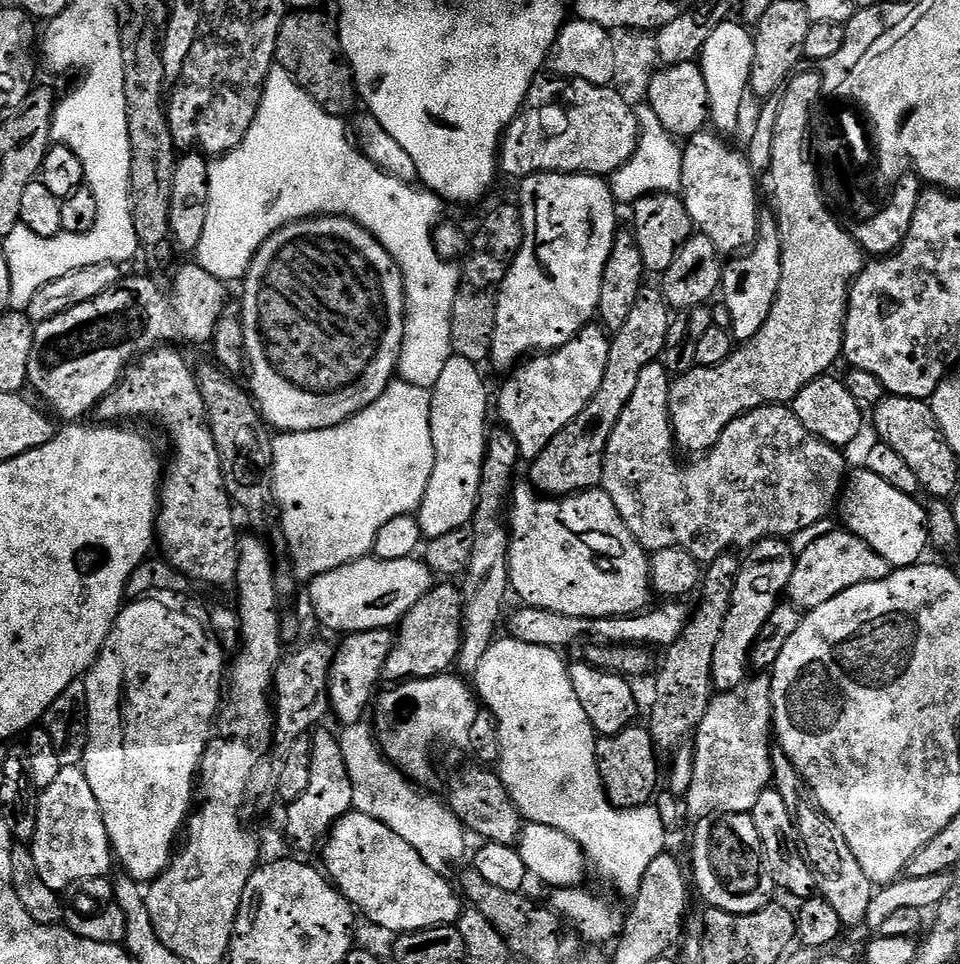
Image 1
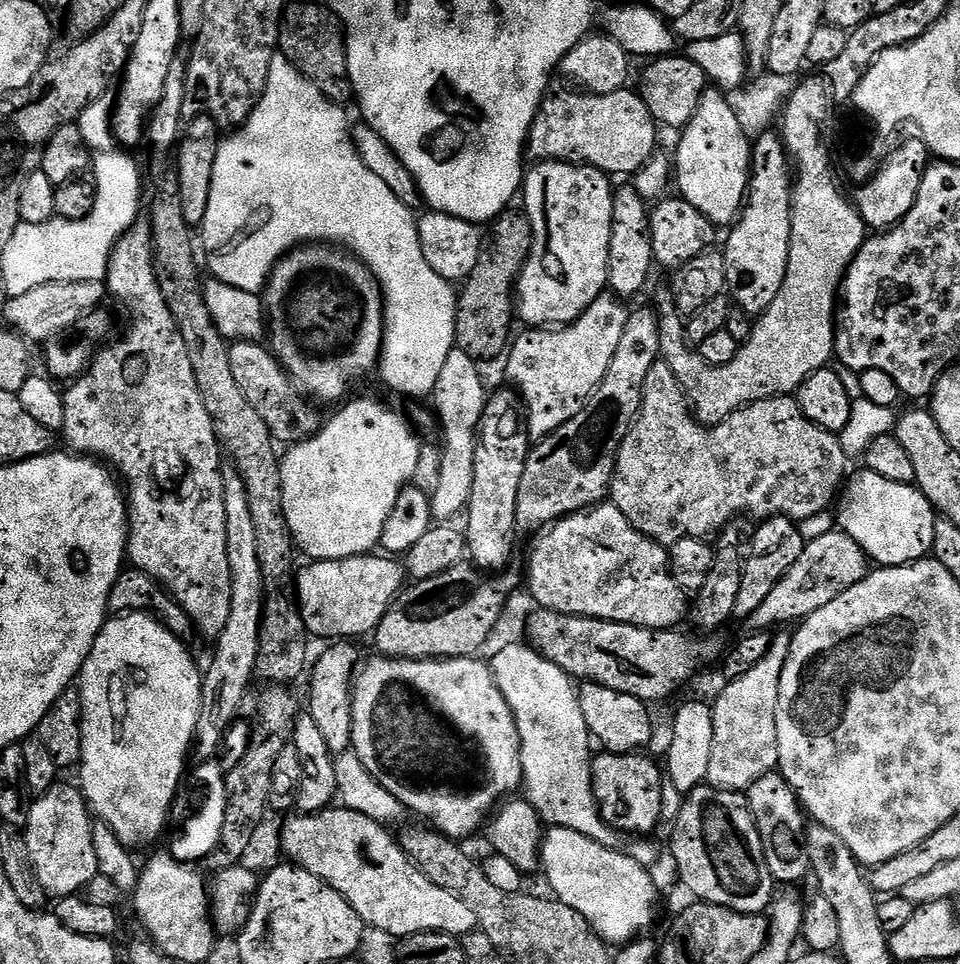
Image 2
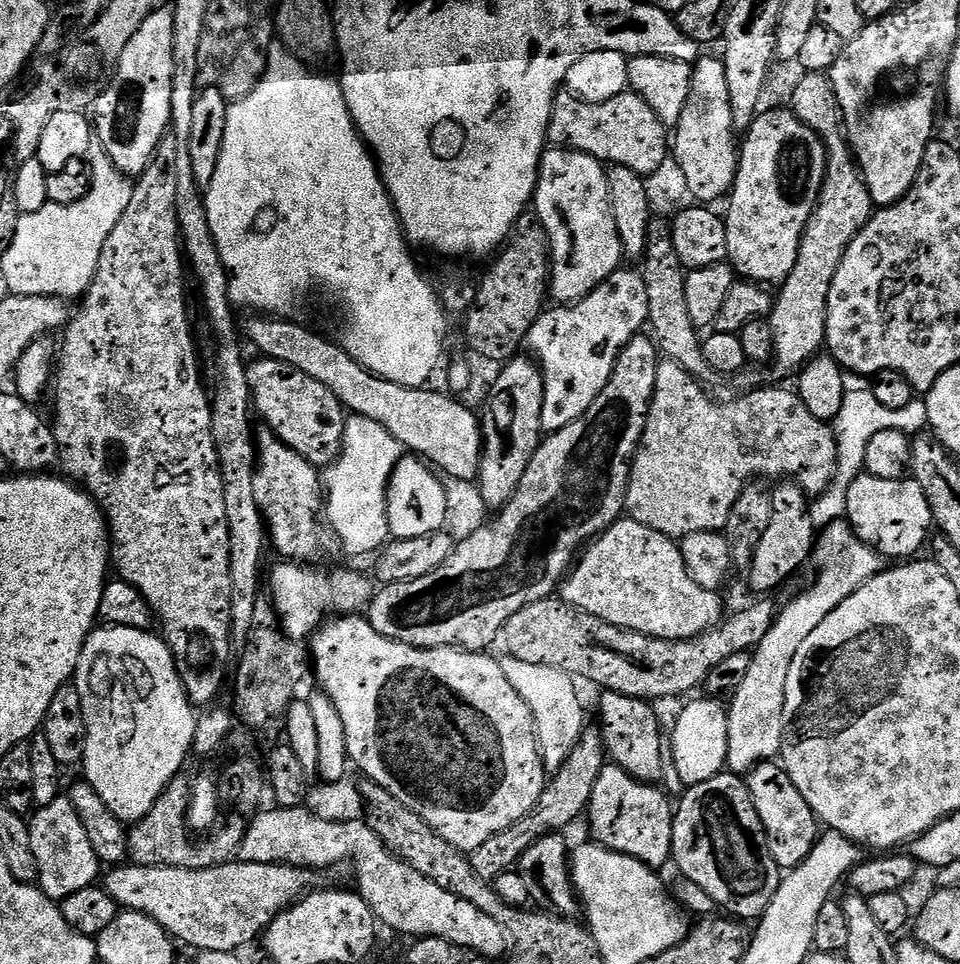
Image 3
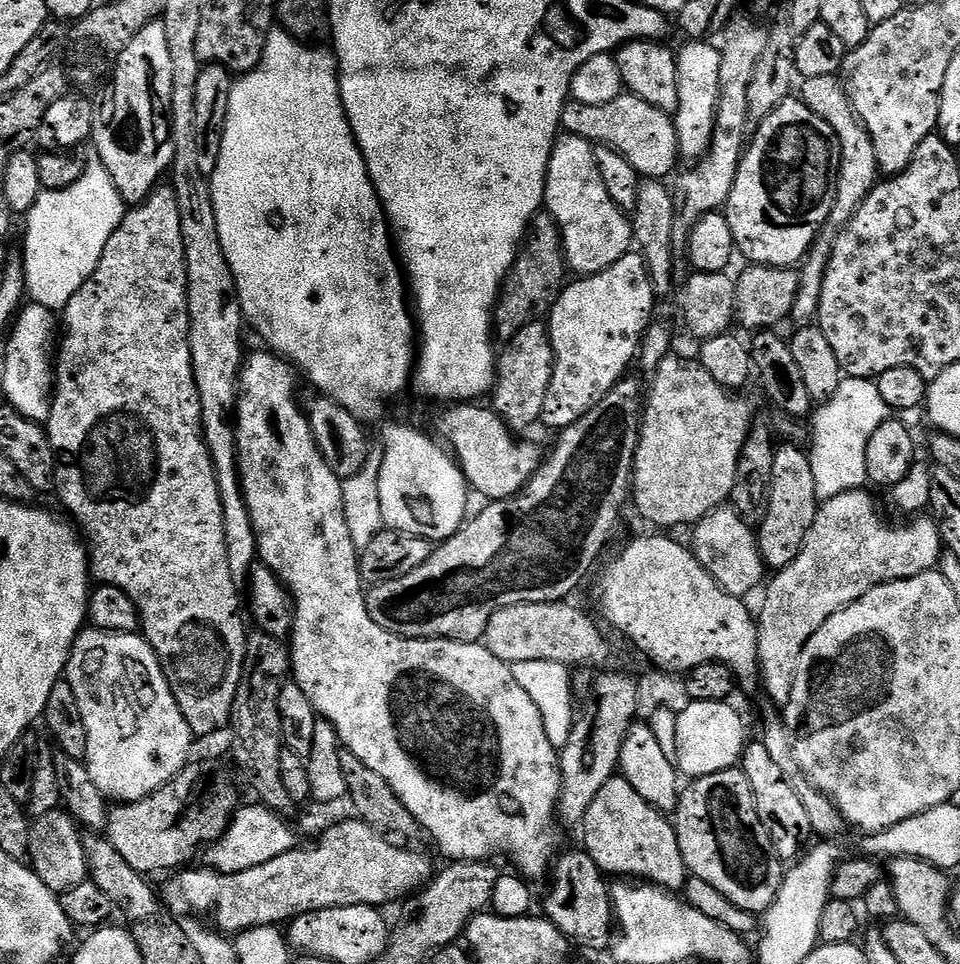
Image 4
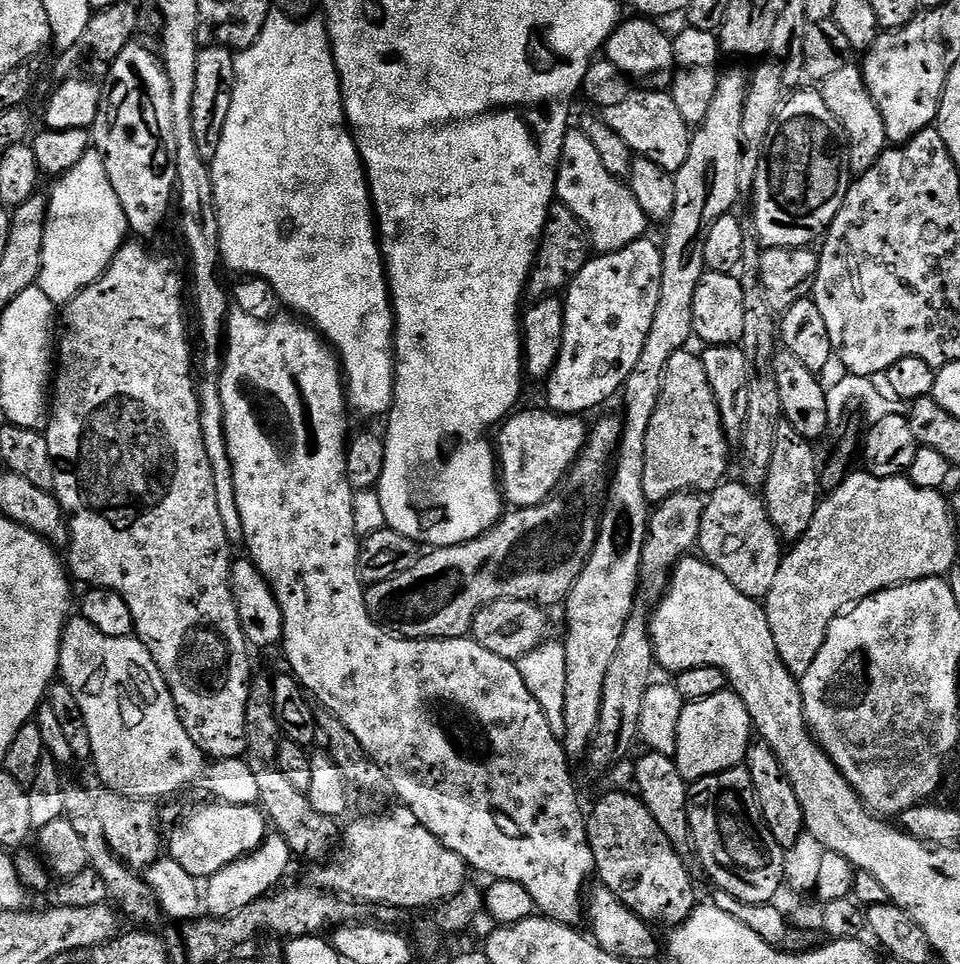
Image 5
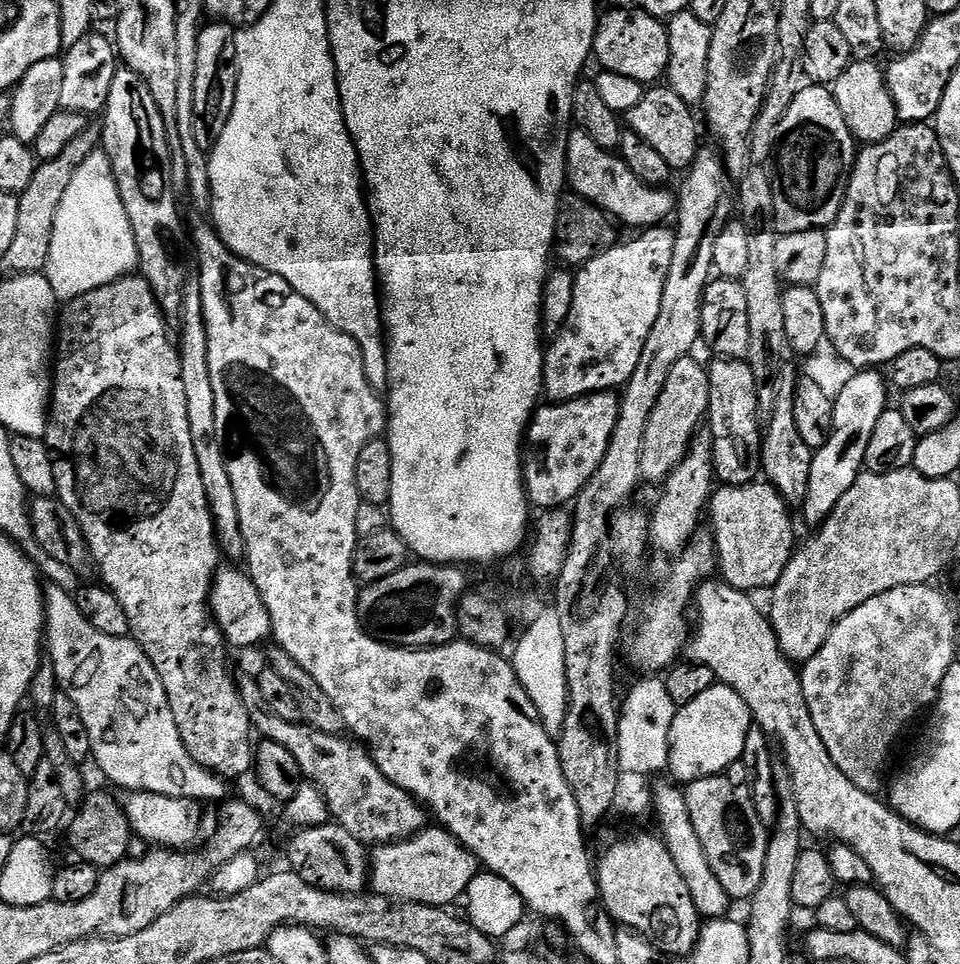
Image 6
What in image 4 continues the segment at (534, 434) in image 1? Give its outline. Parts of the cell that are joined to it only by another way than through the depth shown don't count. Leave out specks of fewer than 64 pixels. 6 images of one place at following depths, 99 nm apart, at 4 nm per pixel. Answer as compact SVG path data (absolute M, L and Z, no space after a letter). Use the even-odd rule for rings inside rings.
M630 250L614 266L592 276L580 276L569 283L561 292L558 302L546 317L548 333L552 335L552 345L556 347L554 378L550 378L550 390L546 394L546 406L542 406L540 424L543 427L563 430L569 428L582 414L594 410L618 381L624 379L637 359L640 342L644 339L649 324L653 323L652 311L656 308L658 297L656 288L648 273L648 264L639 251Z

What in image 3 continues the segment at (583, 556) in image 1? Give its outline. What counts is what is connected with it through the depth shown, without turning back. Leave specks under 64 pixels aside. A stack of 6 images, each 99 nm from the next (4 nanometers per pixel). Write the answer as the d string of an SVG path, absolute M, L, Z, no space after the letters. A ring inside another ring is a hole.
M631 518L617 520L583 549L582 555L559 585L558 592L565 604L580 608L586 614L594 614L594 618L602 618L602 622L663 640L692 640L707 628L715 628L725 615L720 605L721 593L706 590L690 578L679 543L671 536L658 534L658 530L650 530Z

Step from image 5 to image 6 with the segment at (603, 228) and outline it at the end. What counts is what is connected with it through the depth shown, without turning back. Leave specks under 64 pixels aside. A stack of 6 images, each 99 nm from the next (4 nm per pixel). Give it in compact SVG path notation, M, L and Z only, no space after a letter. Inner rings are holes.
M579 130L569 131L568 134L568 174L567 183L575 195L591 204L598 205L603 212L607 212L613 221L621 225L629 224L635 230L647 230L663 225L664 220L673 215L674 196L660 186L644 184L626 166L619 155L599 148L594 141L586 138L586 134Z

